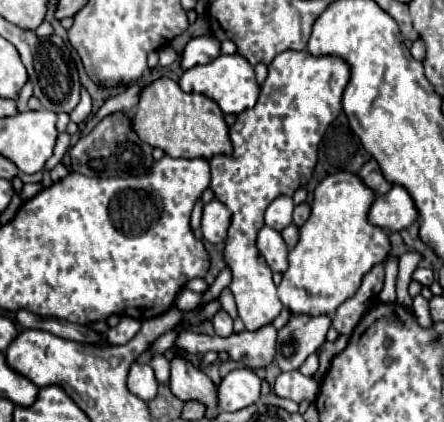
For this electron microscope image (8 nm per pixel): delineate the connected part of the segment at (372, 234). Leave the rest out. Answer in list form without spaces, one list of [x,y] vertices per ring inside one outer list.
[[[339,171],[327,175],[313,193],[311,217],[301,227],[301,237],[289,253],[289,269],[279,285],[279,299],[293,313],[333,315],[335,309],[355,295],[361,279],[389,257],[389,233],[371,225],[367,215],[375,201],[371,189],[363,189],[359,175]]]

